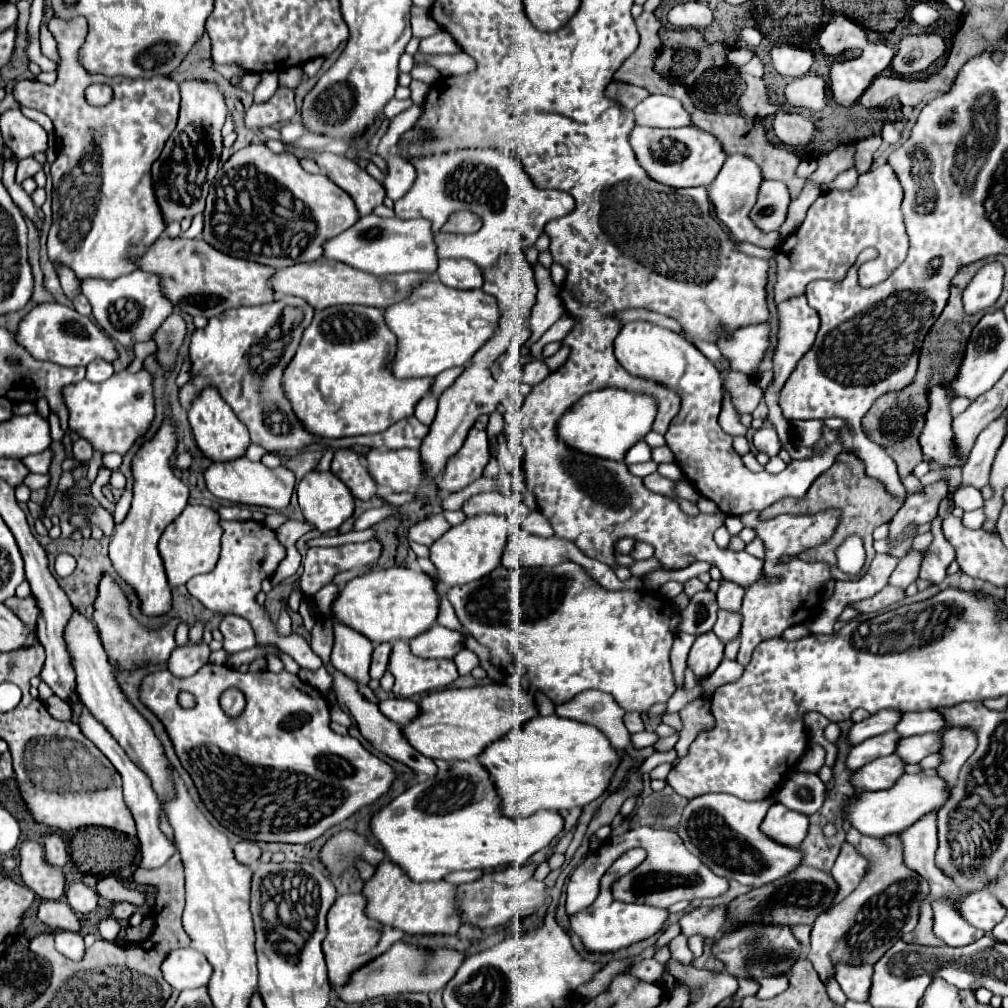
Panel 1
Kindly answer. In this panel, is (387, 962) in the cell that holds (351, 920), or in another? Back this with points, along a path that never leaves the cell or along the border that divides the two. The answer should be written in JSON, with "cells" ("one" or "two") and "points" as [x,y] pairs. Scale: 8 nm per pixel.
{"cells":"two","points":[[334,991],[336,987],[346,985],[352,973],[355,973],[360,967],[388,951],[392,945],[401,942]]}

